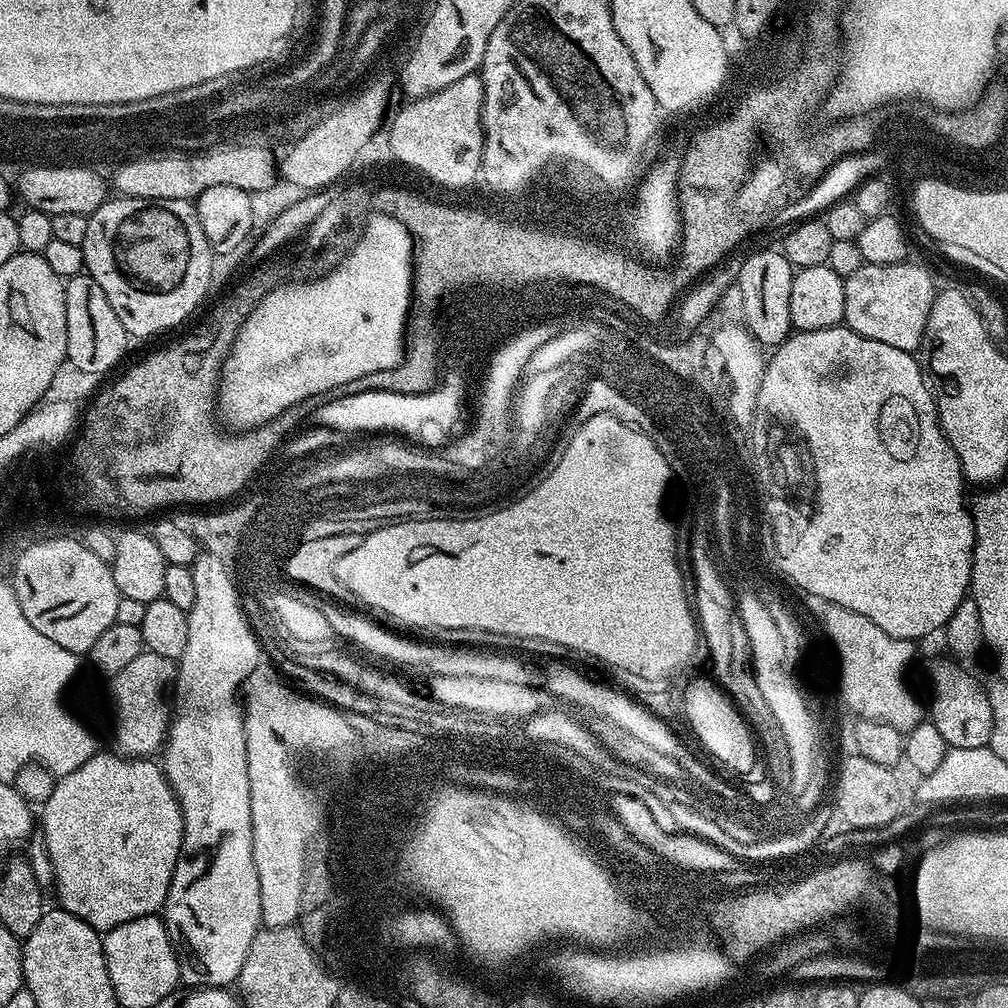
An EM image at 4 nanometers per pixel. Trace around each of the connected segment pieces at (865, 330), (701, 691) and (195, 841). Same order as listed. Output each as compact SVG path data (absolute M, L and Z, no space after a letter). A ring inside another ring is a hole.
M865 263L853 276L847 277L844 324L866 338L874 338L874 342L886 342L886 346L898 346L898 350L915 353L922 342L938 284L922 265L912 263Z
M693 678L684 692L683 719L688 719L700 744L720 764L732 772L748 772L758 764L758 744L754 733L746 723L740 708L726 695L720 684L711 680Z
M201 551L192 561L192 573L194 574L194 606L188 614L190 626L190 638L186 638L186 650L182 650L176 669L174 681L174 700L180 703L181 712L175 713L174 719L168 729L168 739L162 749L162 767L172 793L180 799L180 809L184 815L184 845L180 848L180 860L174 866L174 874L170 882L170 890L166 894L166 902L162 909L162 919L168 936L172 939L172 945L176 948L176 956L180 960L180 978L190 988L228 988L235 985L240 979L242 962L246 962L246 954L250 950L250 942L254 942L256 933L261 931L260 918L260 887L258 886L258 870L254 866L254 854L252 853L252 819L250 818L250 778L248 777L248 763L246 762L246 730L244 729L244 706L238 693L248 676L262 662L262 647L257 639L248 617L240 608L236 608L235 596L232 585L228 584L228 578L224 569L213 555Z

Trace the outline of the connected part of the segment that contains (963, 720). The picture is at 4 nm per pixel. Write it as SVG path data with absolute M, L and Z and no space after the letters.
M951 659L948 660L944 660L932 668L930 722L938 730L938 734L942 734L949 749L989 747L994 730L994 710L990 710L988 689L983 683L979 684L964 669L967 667L953 662Z

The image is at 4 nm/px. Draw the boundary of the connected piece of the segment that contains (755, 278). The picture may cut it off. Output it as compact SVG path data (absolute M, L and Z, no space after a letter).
M783 251L756 252L753 256L743 257L738 277L740 308L744 311L742 324L761 346L779 346L793 331L790 322L790 286L793 275L792 264L784 257Z

